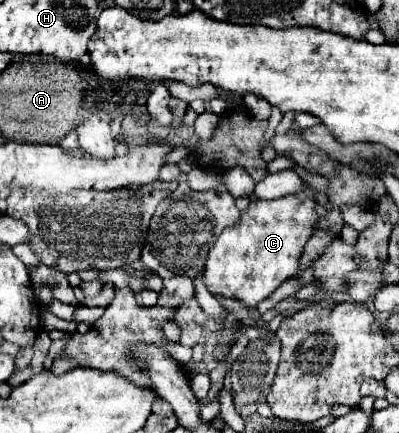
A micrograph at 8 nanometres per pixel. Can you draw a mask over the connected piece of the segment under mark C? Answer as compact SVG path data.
M305 183L303 191L295 195L285 195L273 201L251 199L249 207L241 211L239 223L235 227L227 227L209 251L205 265L207 289L213 295L241 299L247 307L255 307L285 279L295 277L303 249L319 221L315 211L315 193L317 189Z

